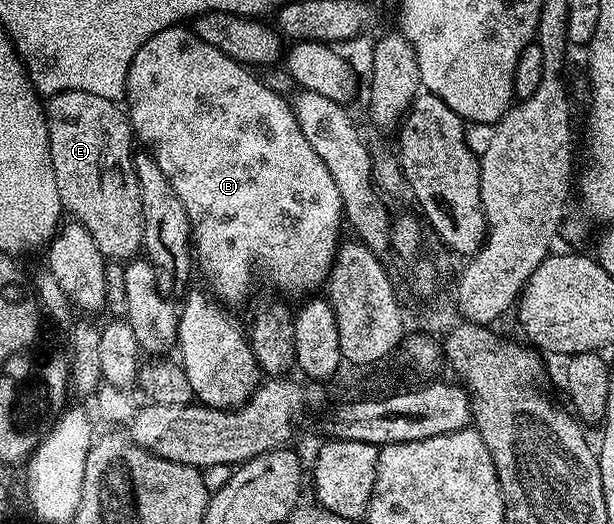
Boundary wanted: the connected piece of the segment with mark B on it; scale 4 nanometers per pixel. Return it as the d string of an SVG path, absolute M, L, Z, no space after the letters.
M191 27L167 28L154 34L154 38L150 38L150 42L146 42L130 62L126 89L126 115L135 139L139 143L140 140L144 143L141 145L152 155L154 162L158 162L162 174L170 178L170 186L174 186L174 194L182 198L182 206L186 206L186 214L190 218L194 256L198 261L199 271L200 268L204 271L209 284L207 287L225 305L233 306L232 304L242 303L251 294L252 287L256 284L256 276L261 276L268 284L276 284L275 291L288 298L291 298L290 296L304 298L315 293L312 292L315 288L325 287L328 275L332 272L332 264L336 261L336 250L342 243L340 224L342 228L344 207L342 194L338 194L338 182L334 182L334 174L326 170L326 162L318 158L314 146L306 142L306 134L302 134L302 126L298 126L298 118L294 114L291 103L283 95L264 85L251 67L239 64L222 50L214 50L210 42L202 42L202 38L195 36Z

